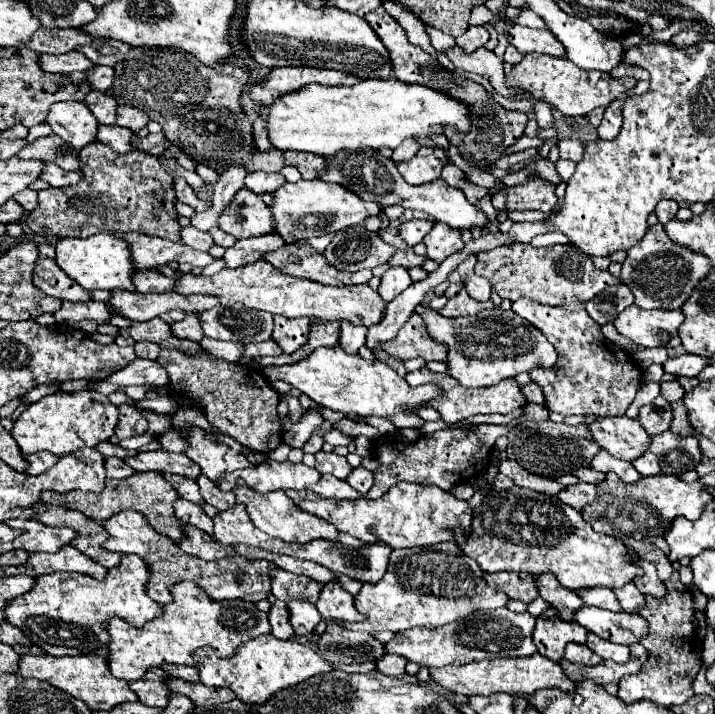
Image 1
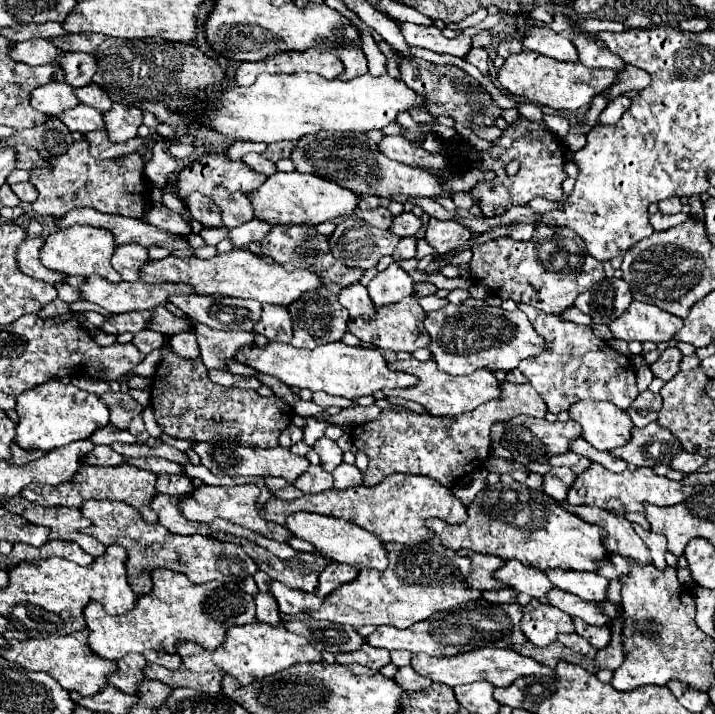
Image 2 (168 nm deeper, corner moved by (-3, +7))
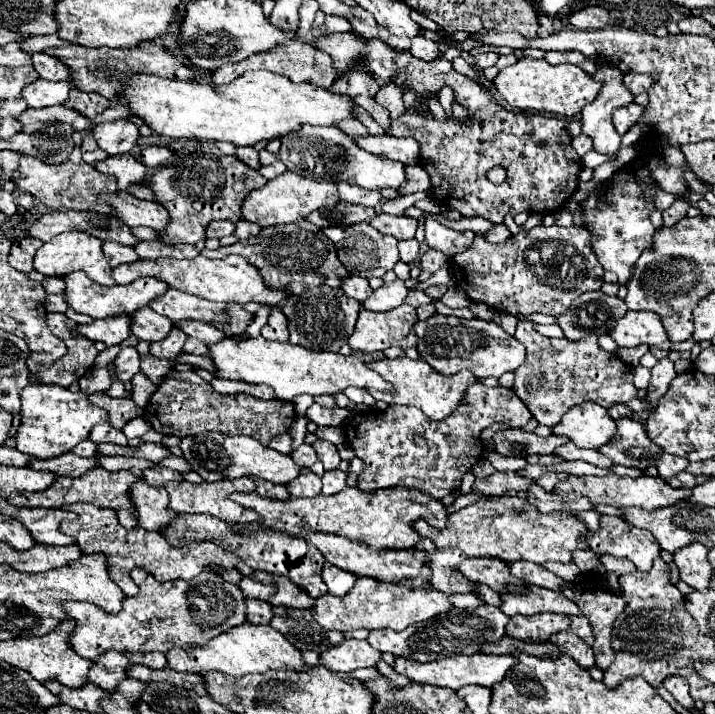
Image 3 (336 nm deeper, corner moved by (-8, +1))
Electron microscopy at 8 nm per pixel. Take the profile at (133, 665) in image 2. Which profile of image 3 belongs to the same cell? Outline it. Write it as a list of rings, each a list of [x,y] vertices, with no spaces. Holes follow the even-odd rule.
[[[109,650],[107,654],[99,656],[89,672],[89,680],[107,692],[115,692],[119,682],[127,680],[127,656],[123,652]]]

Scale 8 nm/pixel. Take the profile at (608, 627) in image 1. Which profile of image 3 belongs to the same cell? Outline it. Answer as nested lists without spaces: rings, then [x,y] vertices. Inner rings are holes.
[[[529,586],[529,592],[525,594],[523,590],[509,590],[509,594],[501,596],[503,604],[501,610],[507,616],[515,614],[537,614],[537,612],[555,612],[555,614],[579,614],[579,608],[573,600],[565,598],[561,592],[539,588],[539,586]]]

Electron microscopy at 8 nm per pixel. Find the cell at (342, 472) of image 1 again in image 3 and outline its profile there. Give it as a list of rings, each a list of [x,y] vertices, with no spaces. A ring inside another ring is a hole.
[[[317,440],[317,442],[313,444],[313,448],[315,448],[319,460],[323,462],[325,470],[335,470],[335,468],[339,466],[341,456],[339,456],[335,444],[331,444],[331,442],[327,442],[327,440]]]

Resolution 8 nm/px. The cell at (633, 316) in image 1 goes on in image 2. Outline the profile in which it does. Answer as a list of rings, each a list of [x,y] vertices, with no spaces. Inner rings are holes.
[[[632,300],[628,310],[610,322],[610,330],[614,338],[632,342],[632,340],[652,340],[652,342],[668,342],[682,328],[682,320],[660,310],[658,306]]]

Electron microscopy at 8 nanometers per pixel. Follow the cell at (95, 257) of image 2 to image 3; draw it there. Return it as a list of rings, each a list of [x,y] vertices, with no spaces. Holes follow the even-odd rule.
[[[63,232],[57,234],[51,242],[45,242],[35,254],[35,270],[47,276],[65,276],[75,270],[83,270],[93,282],[103,286],[115,286],[111,278],[111,266],[103,254],[103,240],[87,234],[87,232]]]

